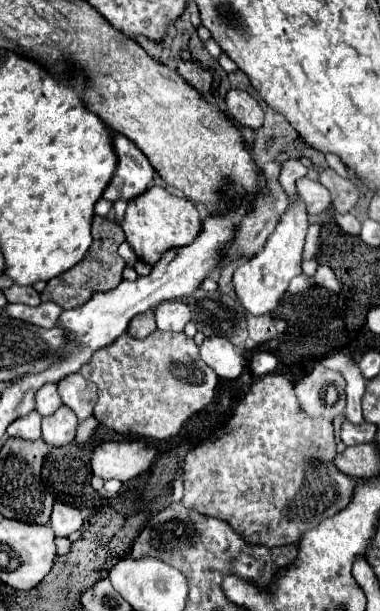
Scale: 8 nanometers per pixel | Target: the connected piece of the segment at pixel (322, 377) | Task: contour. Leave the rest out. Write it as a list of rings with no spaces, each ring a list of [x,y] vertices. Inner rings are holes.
[[[316,365],[298,385],[296,385],[296,395],[300,401],[300,407],[310,413],[310,415],[324,415],[330,419],[336,419],[338,415],[344,415],[344,407],[346,407],[346,393],[344,393],[346,381],[342,377],[342,373]],[[334,383],[338,389],[338,401],[334,405],[326,405],[326,401],[322,399],[322,389]]]

